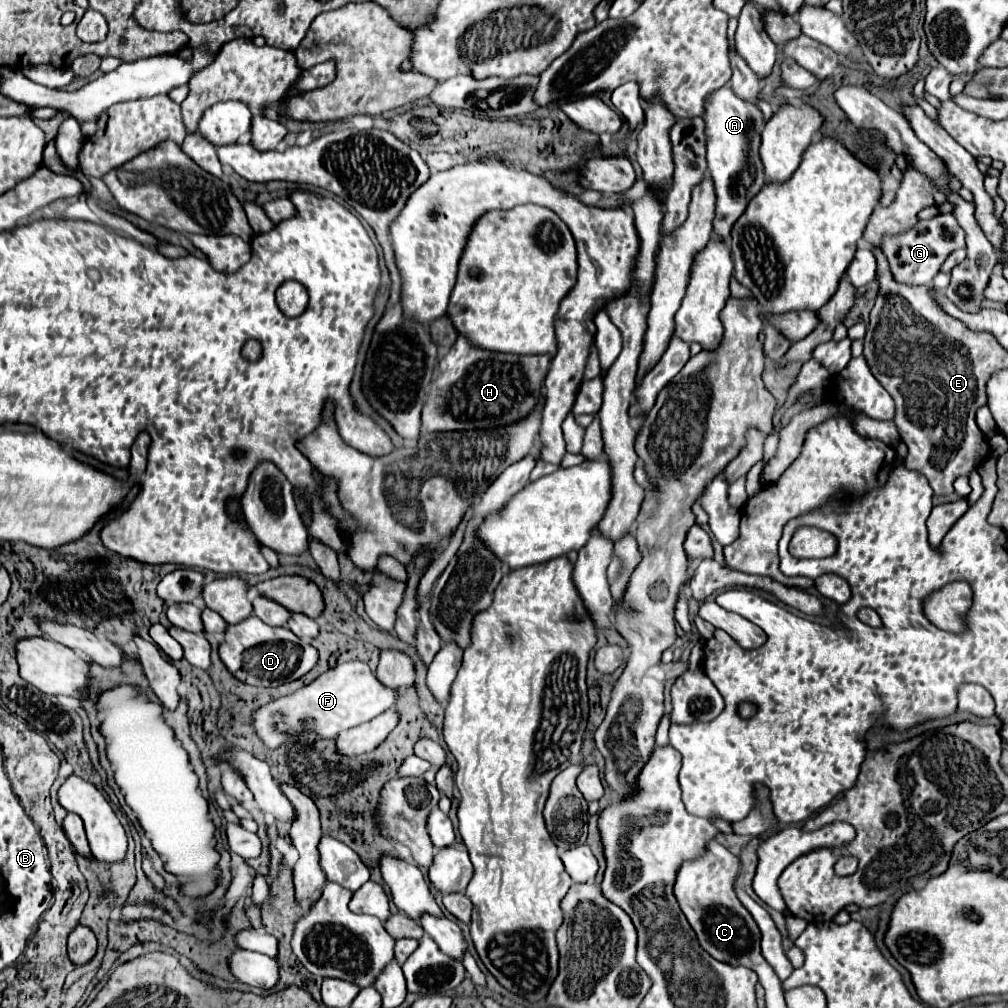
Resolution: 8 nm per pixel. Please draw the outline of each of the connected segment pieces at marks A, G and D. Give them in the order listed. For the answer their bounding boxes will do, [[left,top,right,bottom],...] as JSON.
[[705,84,763,238],[883,214,965,284],[219,616,319,686]]

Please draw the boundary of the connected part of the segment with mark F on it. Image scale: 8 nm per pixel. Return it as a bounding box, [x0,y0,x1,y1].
[253,660,399,748]

